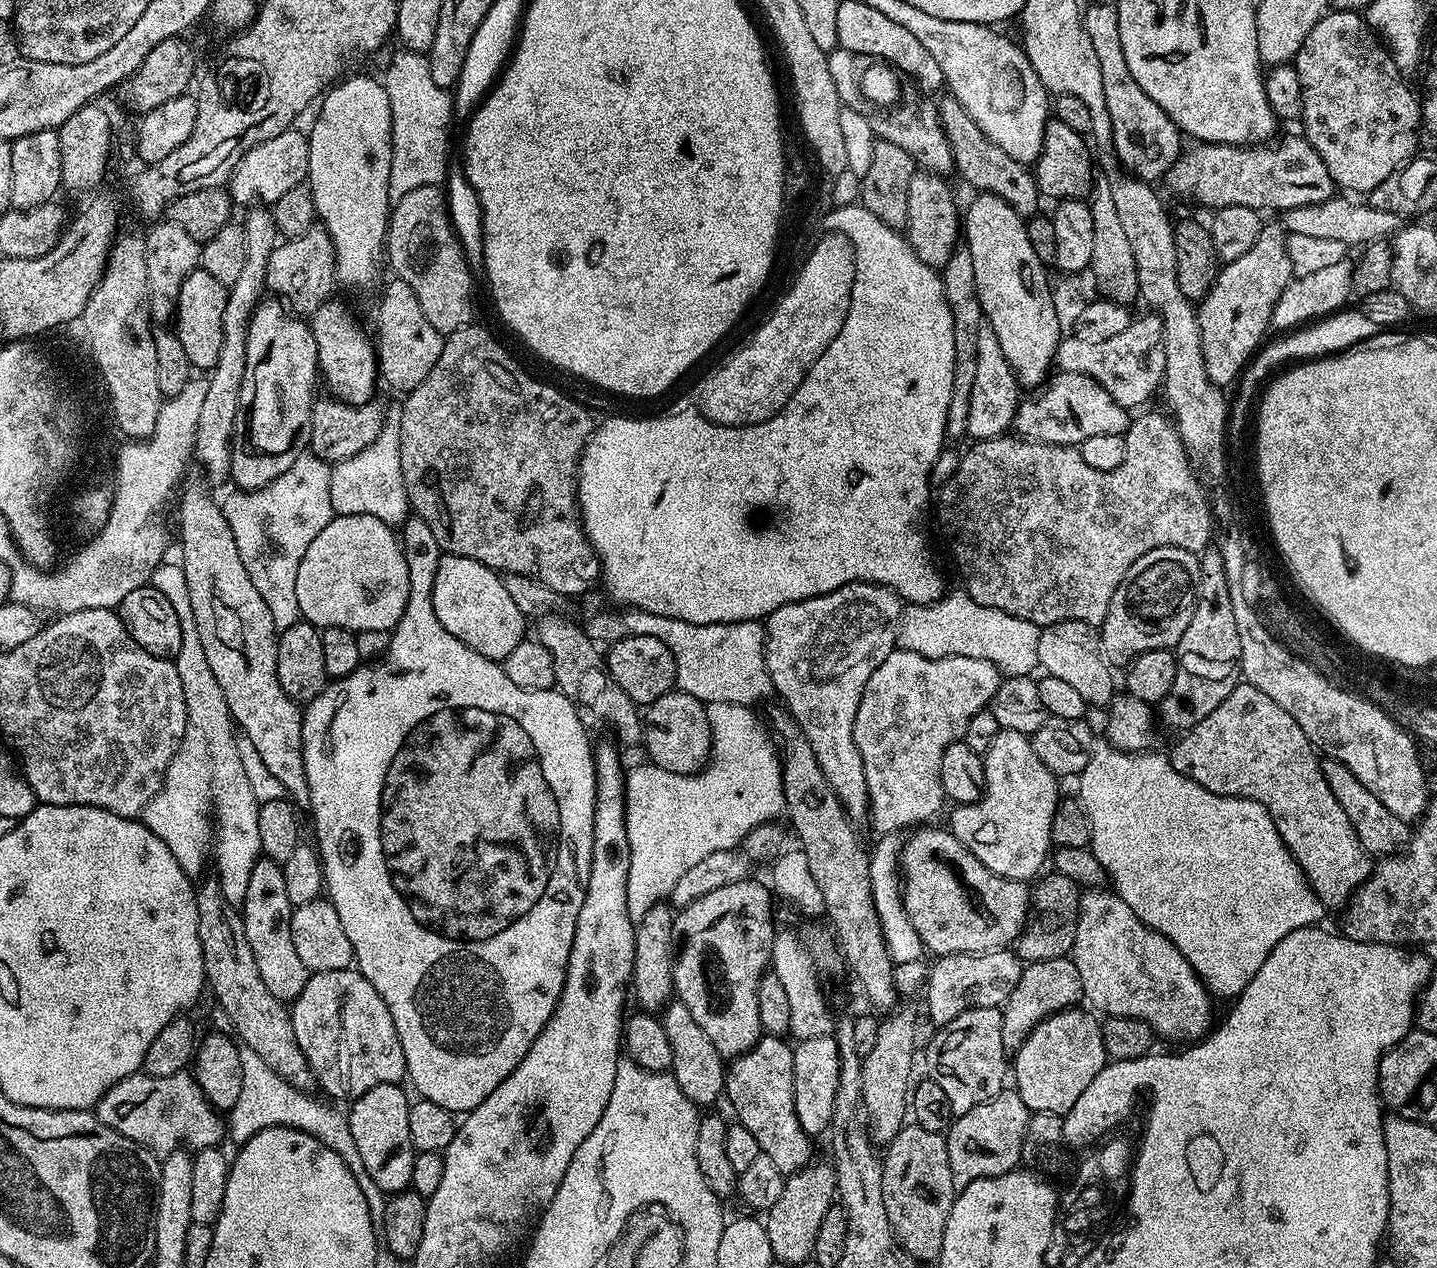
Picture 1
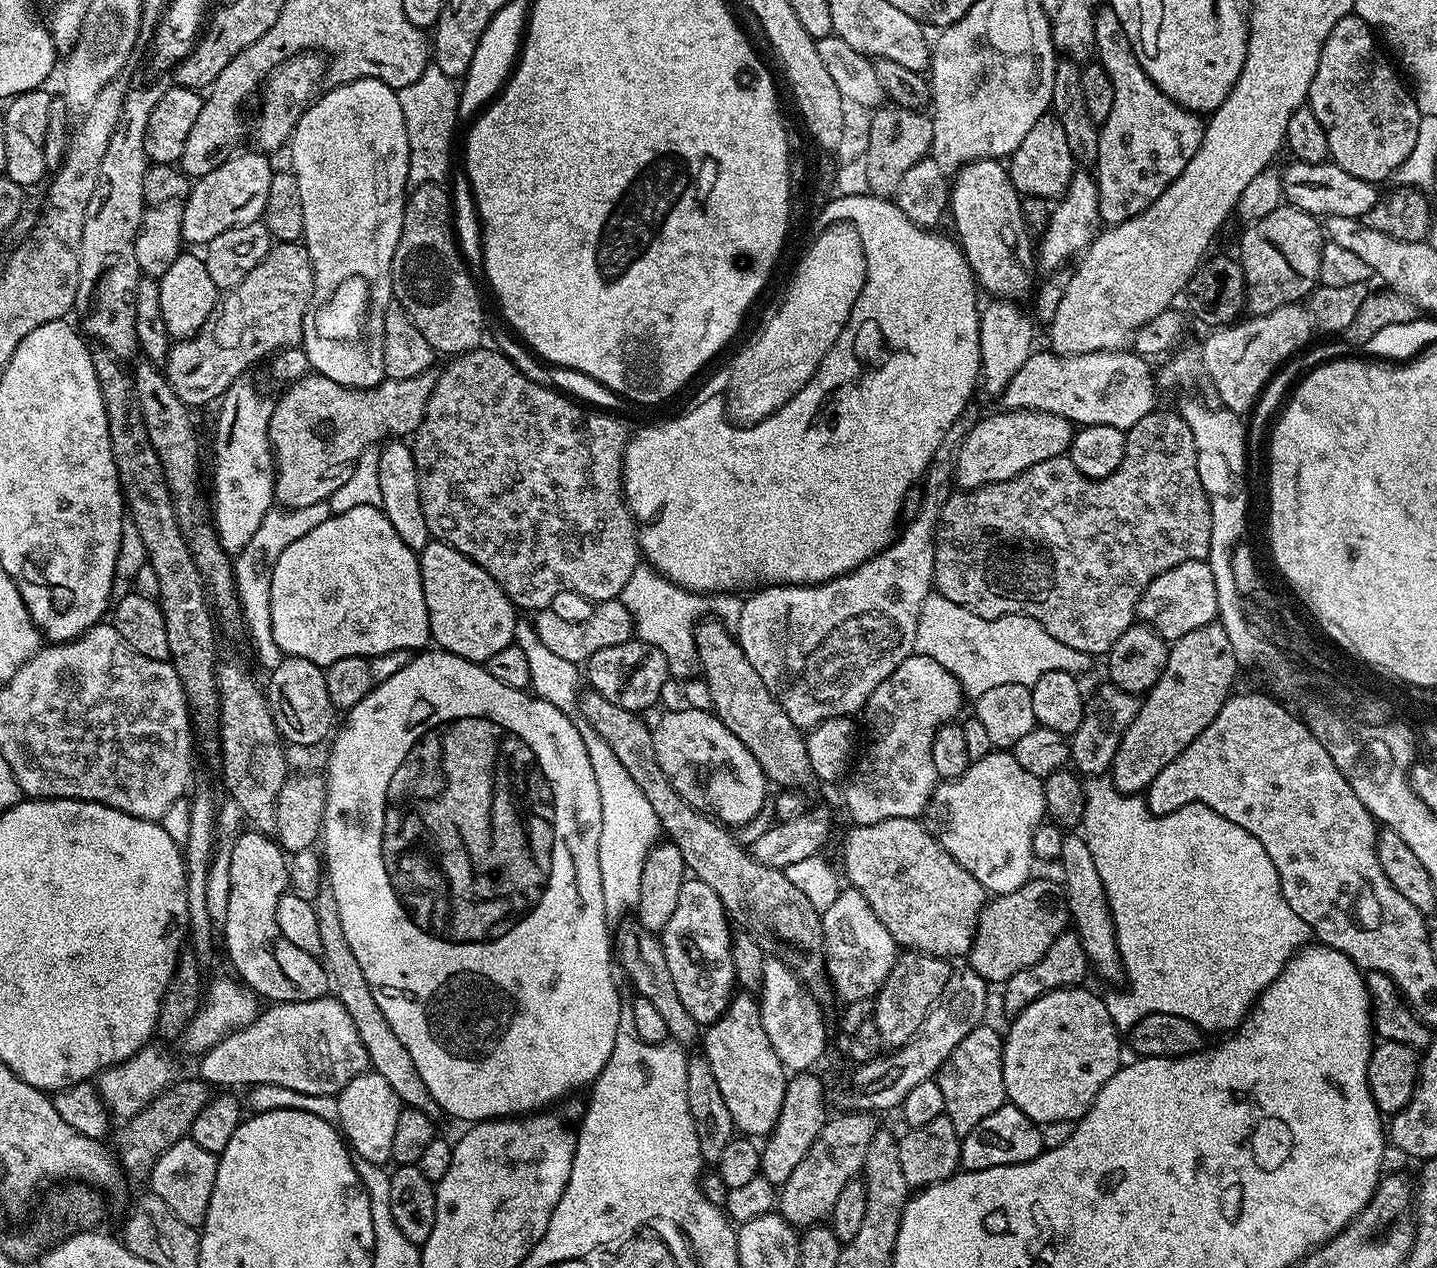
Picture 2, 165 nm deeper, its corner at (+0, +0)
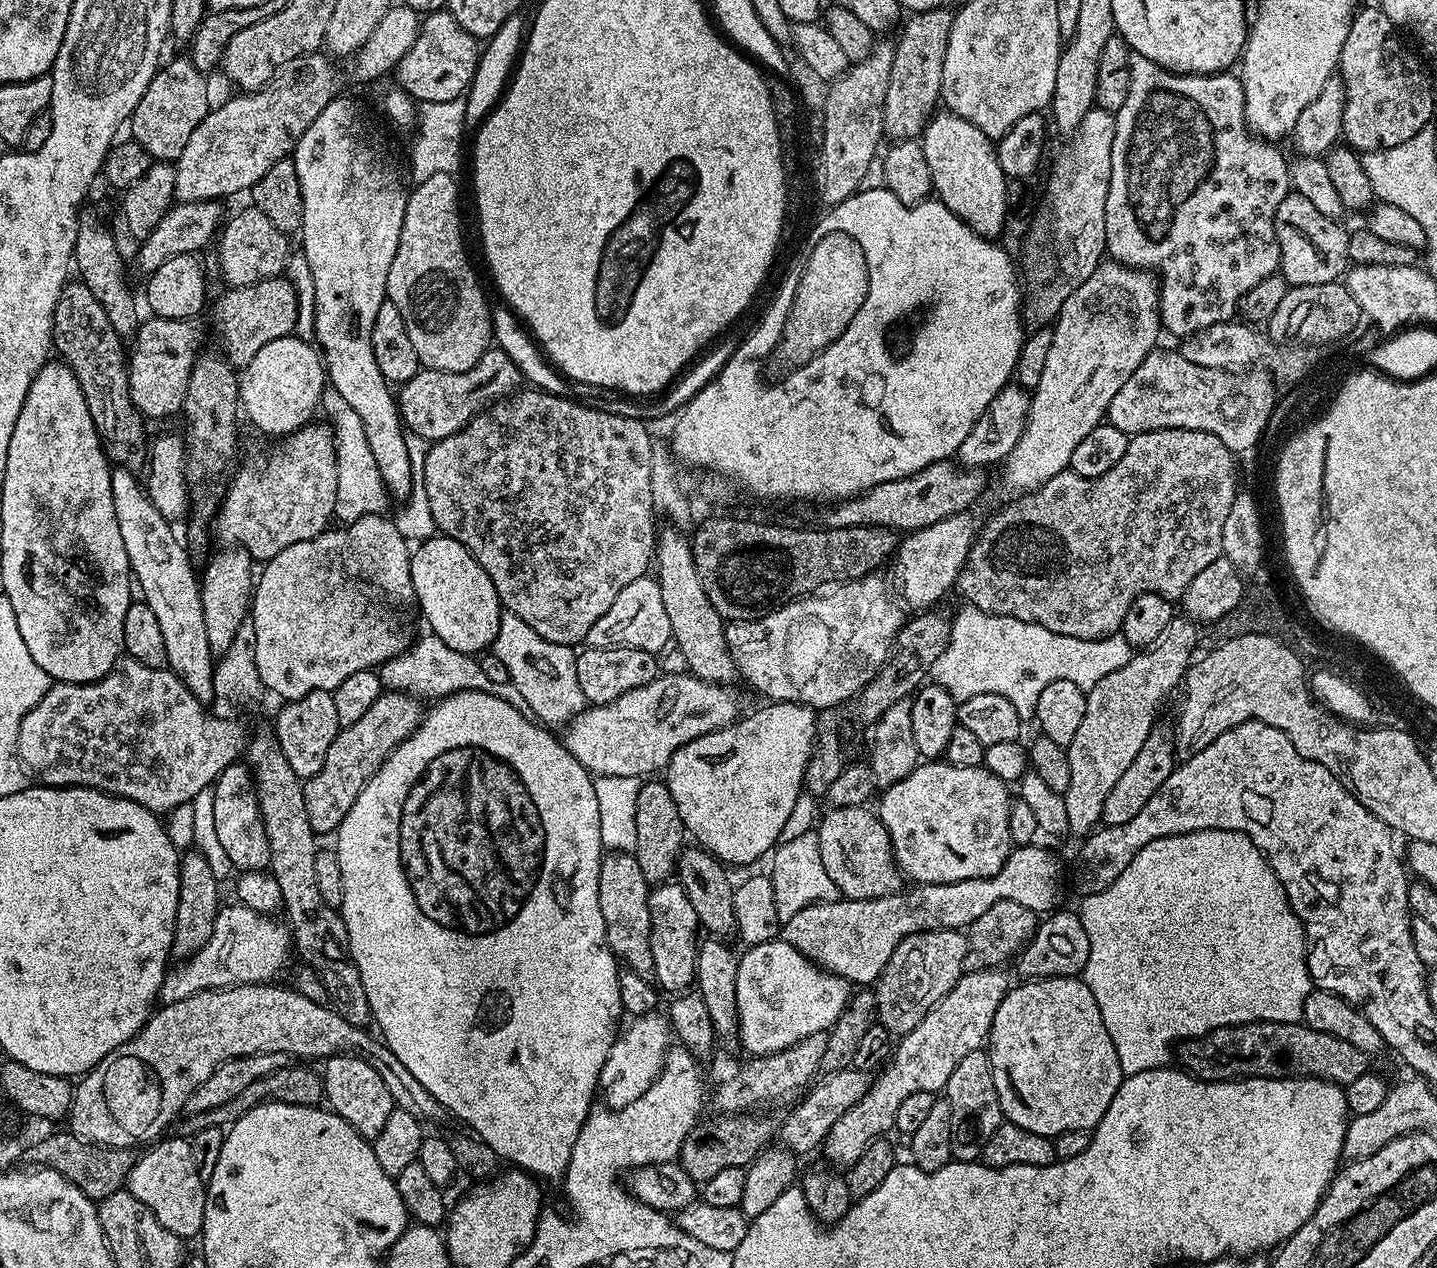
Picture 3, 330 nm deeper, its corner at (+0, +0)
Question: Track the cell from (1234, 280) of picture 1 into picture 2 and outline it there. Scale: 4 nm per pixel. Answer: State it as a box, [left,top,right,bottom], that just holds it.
[1238,206,1326,316]

